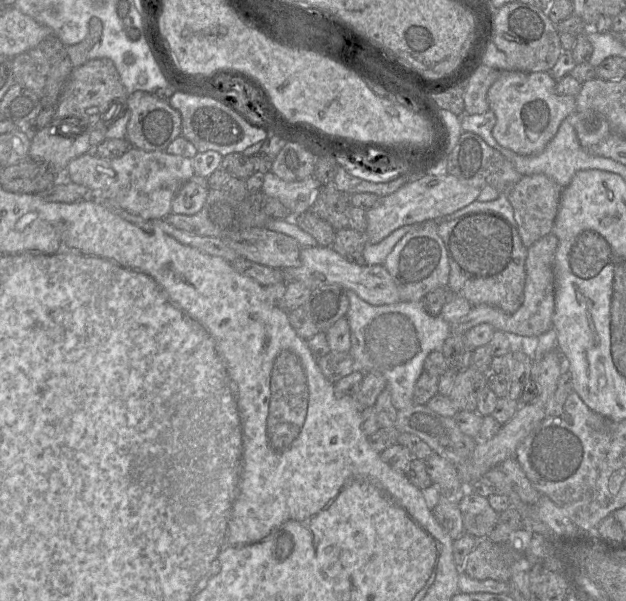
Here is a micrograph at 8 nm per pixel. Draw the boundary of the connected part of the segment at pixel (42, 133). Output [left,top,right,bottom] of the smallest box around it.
[29,119,92,172]

